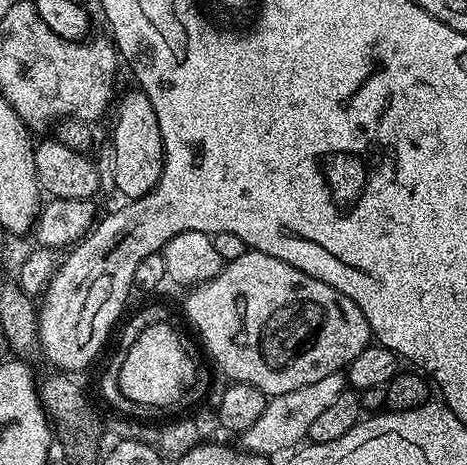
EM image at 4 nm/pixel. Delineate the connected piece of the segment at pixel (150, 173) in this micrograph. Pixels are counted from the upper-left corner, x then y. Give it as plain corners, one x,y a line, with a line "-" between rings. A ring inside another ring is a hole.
140,88
132,89
116,99
117,127
113,130
113,182
125,200
142,198
147,191
153,190
161,179
165,163
165,149
159,120
155,120
155,108
151,108
151,100
147,100

